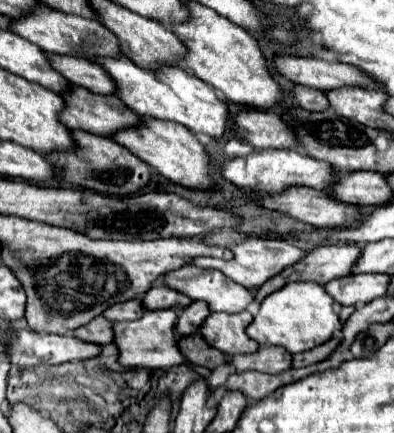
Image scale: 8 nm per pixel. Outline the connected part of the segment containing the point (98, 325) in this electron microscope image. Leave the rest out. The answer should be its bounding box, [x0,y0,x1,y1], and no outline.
[75,316,113,344]

